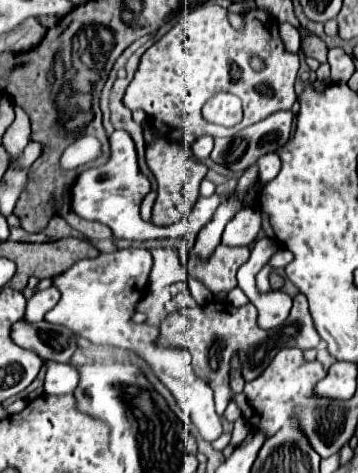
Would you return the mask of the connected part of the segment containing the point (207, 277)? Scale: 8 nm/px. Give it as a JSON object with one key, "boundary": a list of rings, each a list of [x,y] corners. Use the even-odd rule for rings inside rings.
{"boundary":[[[219,244],[209,258],[199,258],[193,252],[187,258],[187,272],[191,278],[205,284],[215,298],[235,288],[235,272],[247,262],[249,246],[225,246]]]}

